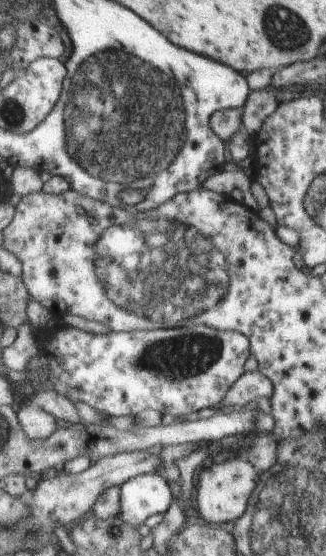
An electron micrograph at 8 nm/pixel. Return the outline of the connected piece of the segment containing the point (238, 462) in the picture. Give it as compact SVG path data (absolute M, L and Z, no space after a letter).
M245 454L203 467L197 482L196 518L210 524L230 523L244 515L248 501L258 485L260 472Z

